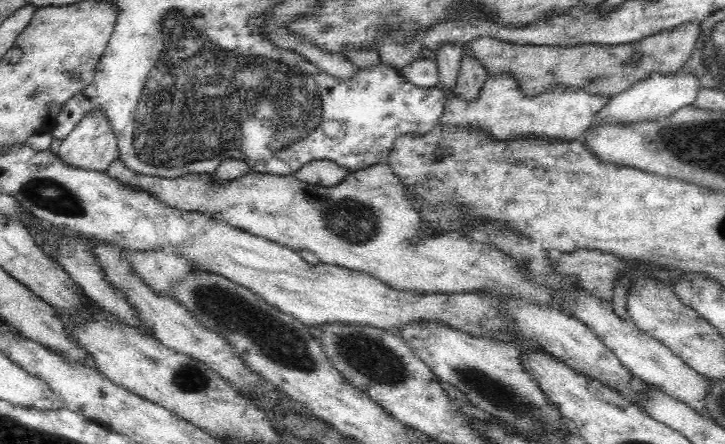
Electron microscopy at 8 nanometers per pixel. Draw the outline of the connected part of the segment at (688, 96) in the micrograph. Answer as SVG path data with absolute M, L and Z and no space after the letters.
M680 70L674 74L660 74L652 72L648 78L632 84L624 92L614 95L610 102L604 106L595 116L593 124L598 126L602 122L612 122L615 124L633 124L640 120L658 120L664 116L676 113L680 108L693 104L698 98L699 80L693 74L685 74Z

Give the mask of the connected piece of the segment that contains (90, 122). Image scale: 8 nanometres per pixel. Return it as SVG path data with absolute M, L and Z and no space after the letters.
M104 111L92 112L80 120L80 123L62 138L57 153L67 166L98 172L105 172L112 160L120 156L117 139Z

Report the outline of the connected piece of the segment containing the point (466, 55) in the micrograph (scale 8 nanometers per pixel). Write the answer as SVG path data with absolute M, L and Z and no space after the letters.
M467 44L462 45L462 58L454 88L454 94L460 99L473 100L480 94L480 88L487 78L486 69L479 60L473 56L471 50L467 50Z

